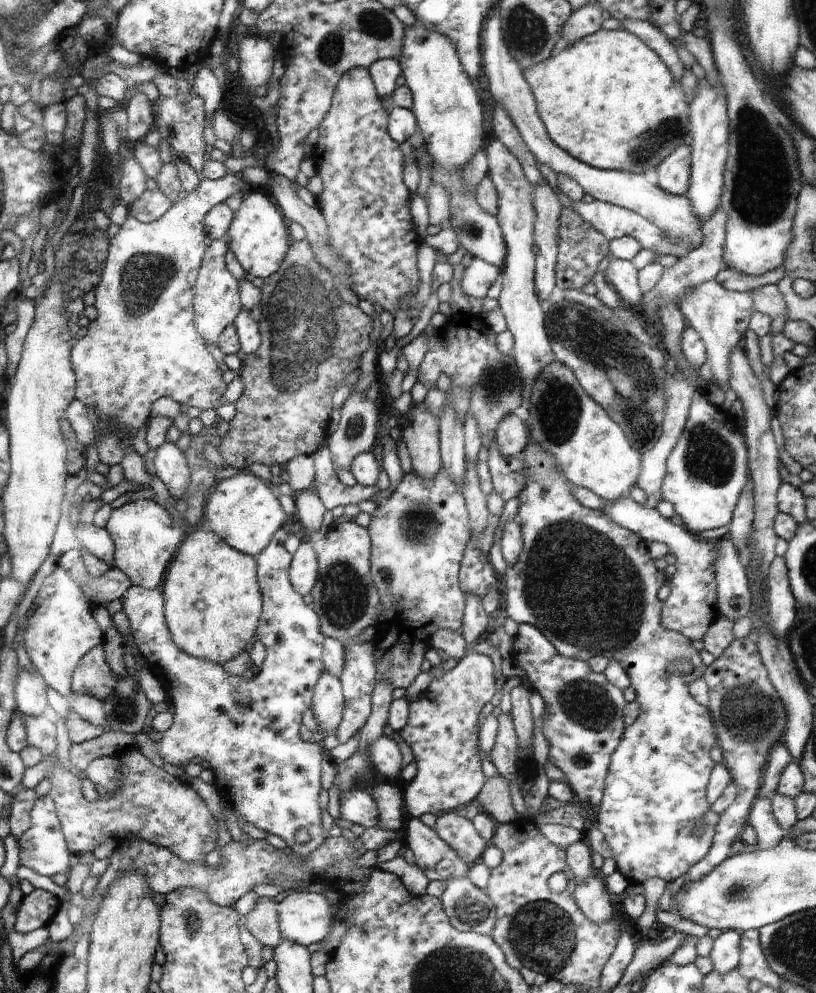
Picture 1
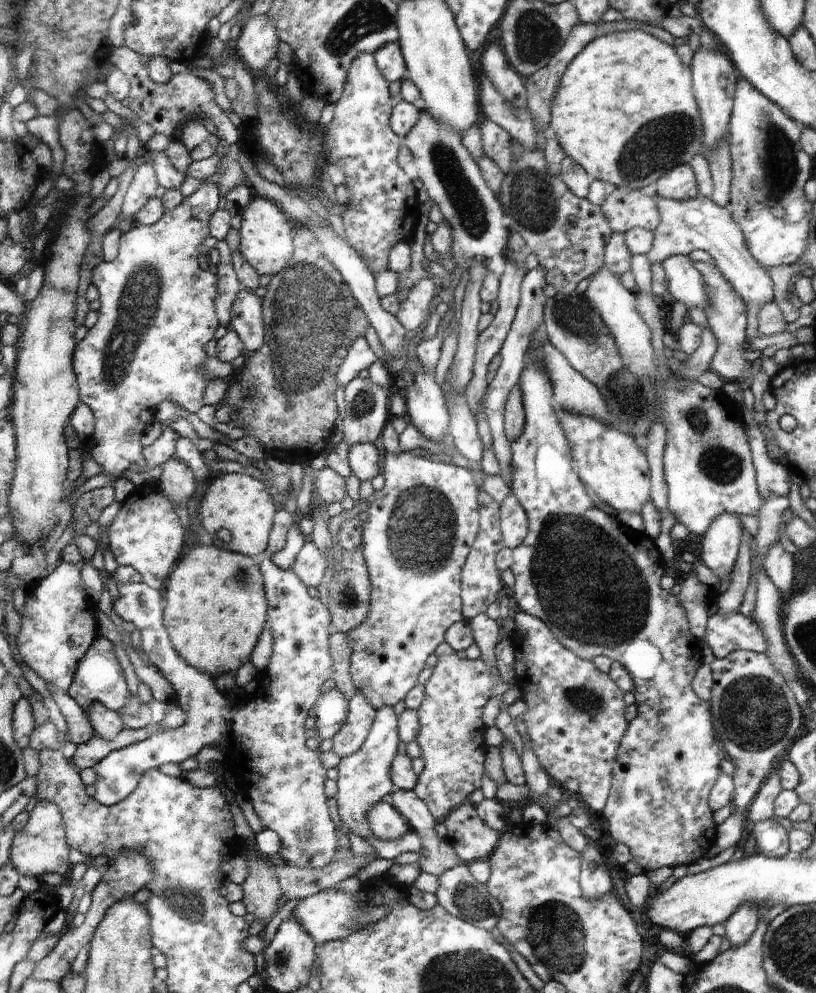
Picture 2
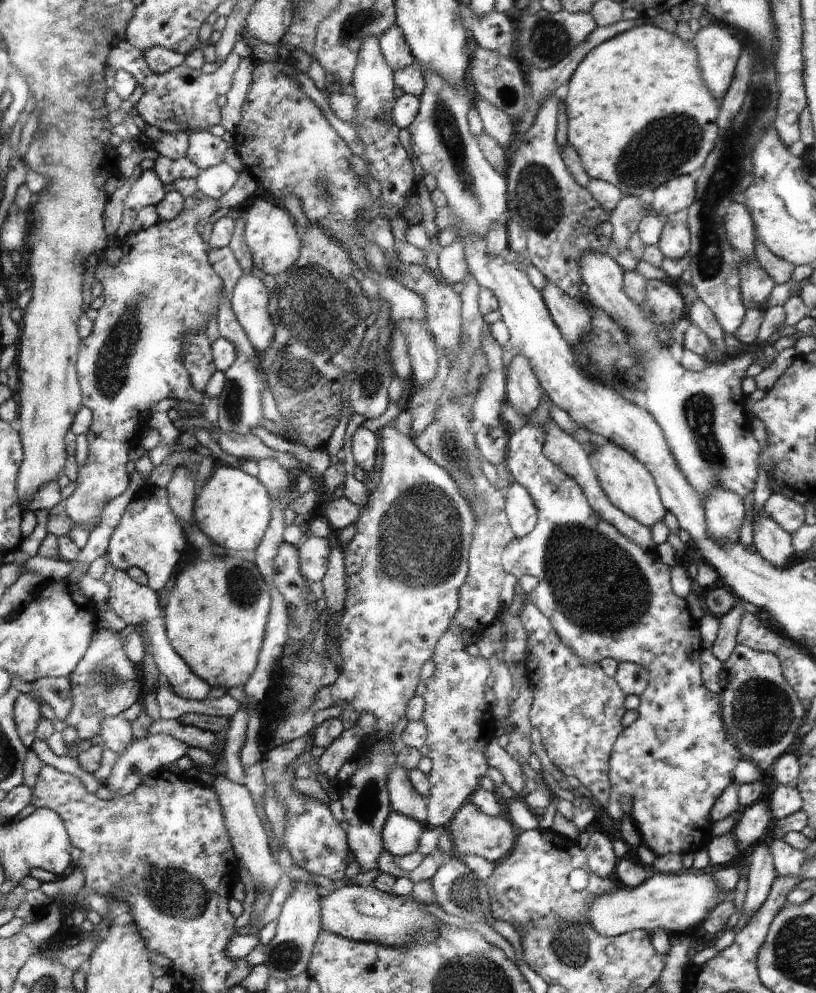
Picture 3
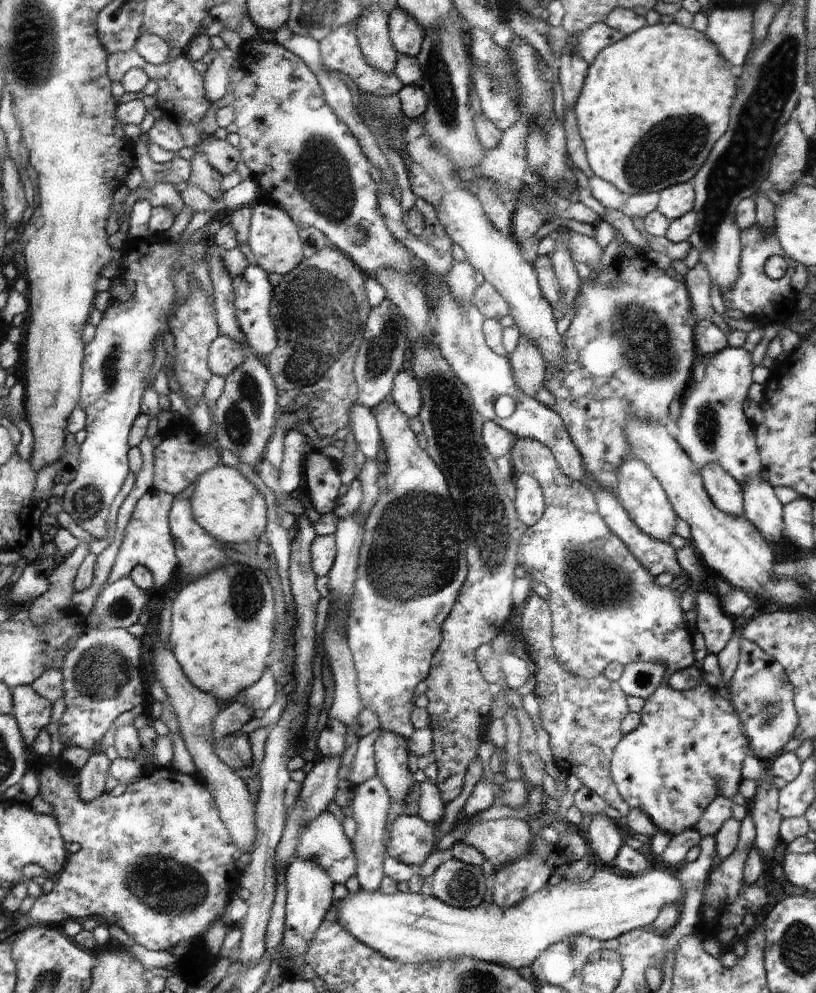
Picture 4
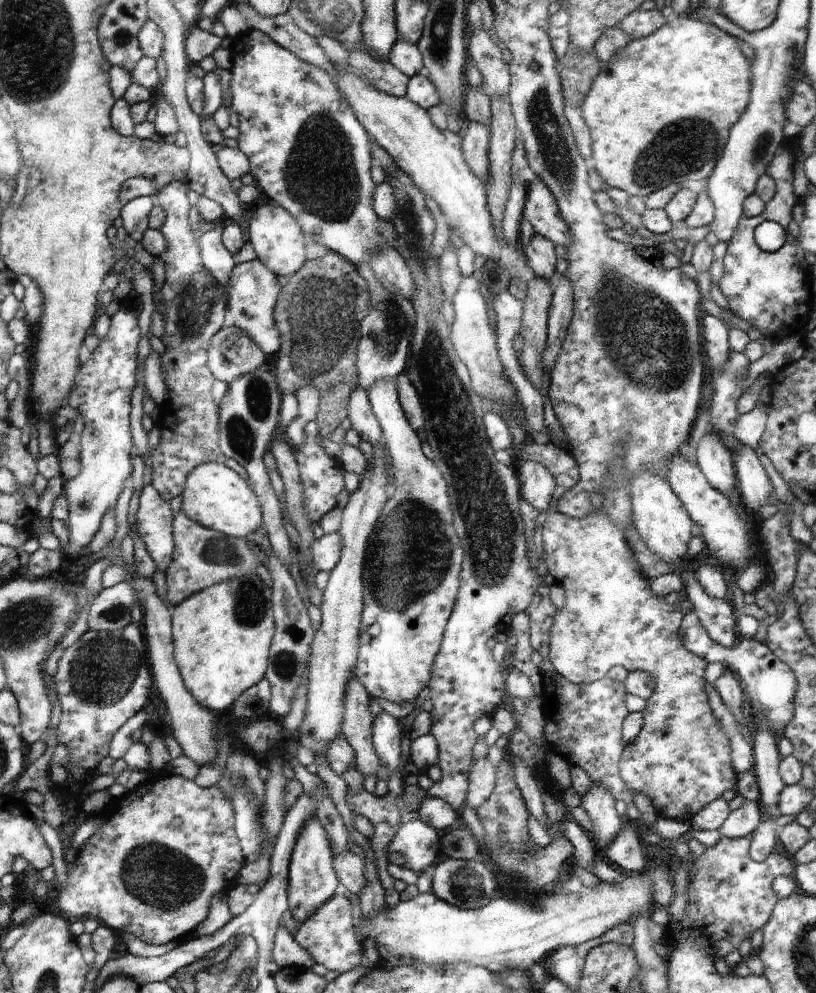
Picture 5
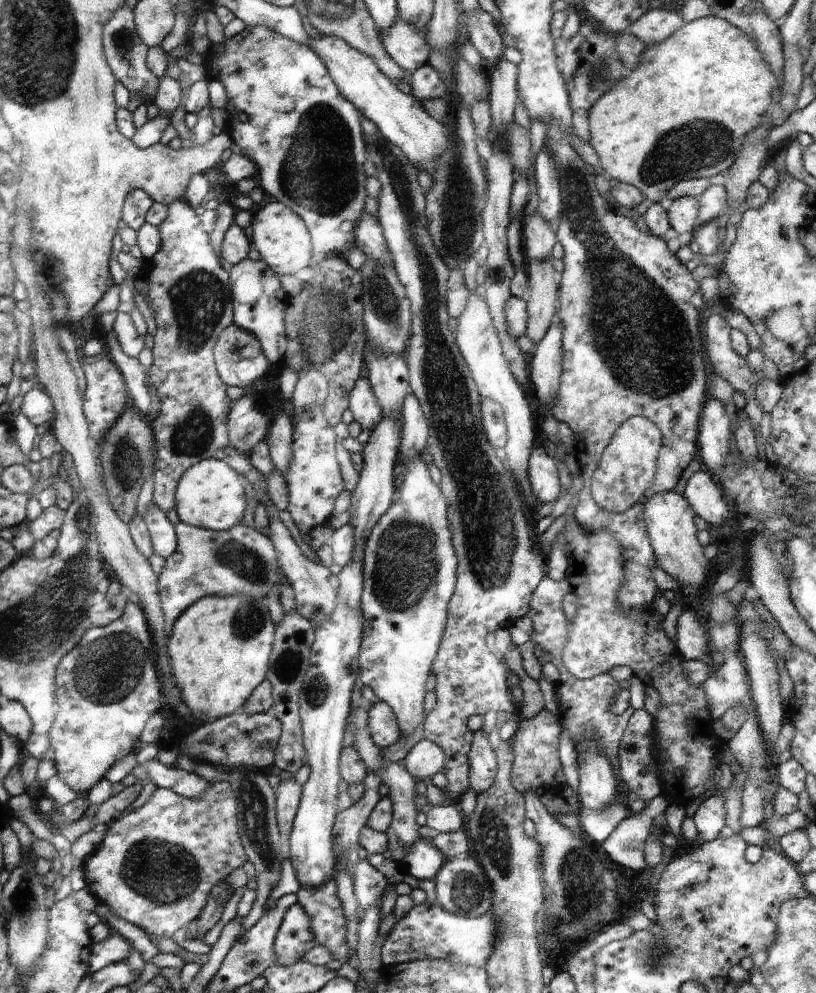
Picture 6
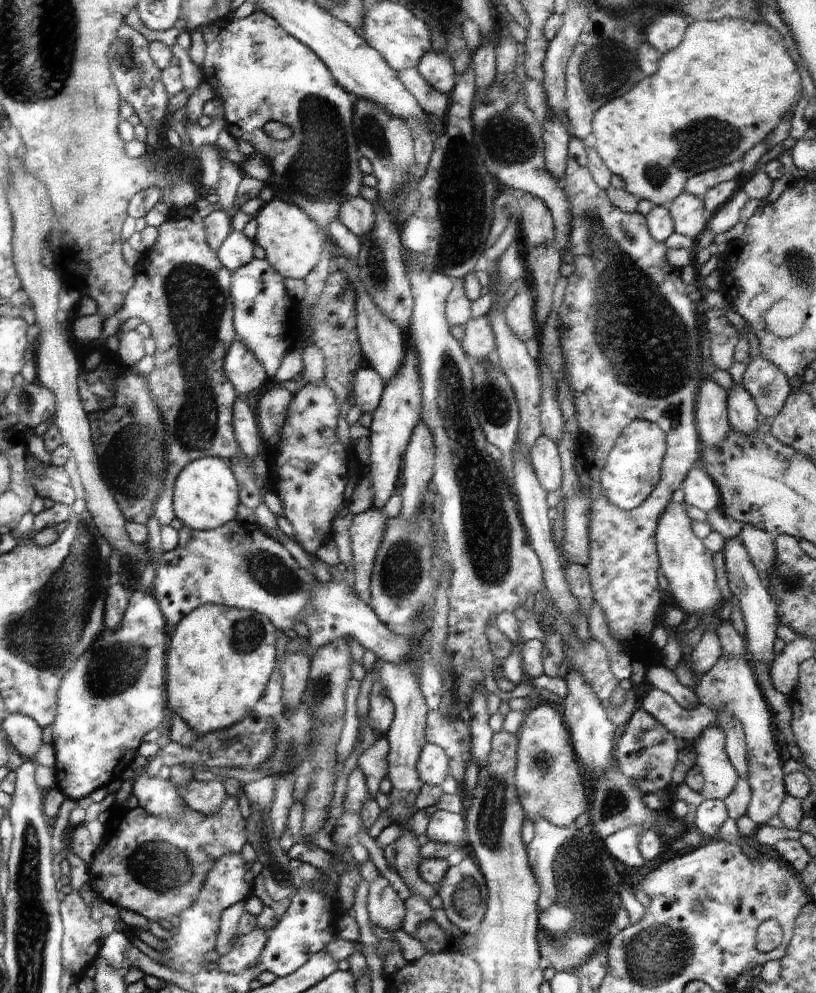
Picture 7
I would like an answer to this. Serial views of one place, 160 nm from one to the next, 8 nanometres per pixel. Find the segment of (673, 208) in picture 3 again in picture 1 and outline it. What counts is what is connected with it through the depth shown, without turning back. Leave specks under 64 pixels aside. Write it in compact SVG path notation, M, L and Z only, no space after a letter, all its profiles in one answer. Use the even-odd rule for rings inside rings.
M681 145L658 168L657 185L673 195L686 195L691 184L691 147Z

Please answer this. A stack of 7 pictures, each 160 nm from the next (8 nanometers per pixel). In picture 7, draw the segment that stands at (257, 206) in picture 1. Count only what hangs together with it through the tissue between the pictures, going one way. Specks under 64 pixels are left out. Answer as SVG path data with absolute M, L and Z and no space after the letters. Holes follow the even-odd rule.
M270 199L254 216L258 228L254 241L265 250L265 259L281 275L288 278L305 278L321 262L328 232L319 227L299 206L282 199Z

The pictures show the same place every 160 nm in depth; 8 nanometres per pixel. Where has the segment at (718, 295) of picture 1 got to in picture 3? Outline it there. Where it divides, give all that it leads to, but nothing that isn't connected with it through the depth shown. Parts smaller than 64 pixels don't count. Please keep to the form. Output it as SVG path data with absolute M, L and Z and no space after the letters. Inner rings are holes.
M666 222L657 246L664 258L677 262L689 254L691 239L686 222Z

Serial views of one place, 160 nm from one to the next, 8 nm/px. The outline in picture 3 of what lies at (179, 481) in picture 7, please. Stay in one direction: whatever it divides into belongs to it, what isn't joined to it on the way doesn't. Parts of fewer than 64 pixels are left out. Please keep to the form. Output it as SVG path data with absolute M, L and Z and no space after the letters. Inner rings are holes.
M217 463L212 476L203 485L195 498L195 525L210 538L212 544L216 543L226 550L255 550L266 534L268 522L271 522L270 496L266 494L265 486L260 484L260 478L253 477L242 469Z

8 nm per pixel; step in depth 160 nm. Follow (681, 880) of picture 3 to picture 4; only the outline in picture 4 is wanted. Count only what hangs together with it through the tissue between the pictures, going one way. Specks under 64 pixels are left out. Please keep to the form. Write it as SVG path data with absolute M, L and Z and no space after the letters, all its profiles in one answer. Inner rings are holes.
M599 866L588 879L562 881L541 888L534 895L511 907L501 907L494 902L484 901L478 908L465 909L447 905L439 898L421 893L398 891L394 895L387 895L379 890L368 892L362 888L356 894L349 894L338 902L340 924L358 940L389 959L404 964L422 964L462 957L462 960L476 959L518 970L522 966L530 967L548 947L571 937L586 935L591 939L609 941L632 929L650 926L658 918L662 907L674 902L676 906L681 906L683 885L676 875L669 874L666 869L652 868L639 875L620 876Z

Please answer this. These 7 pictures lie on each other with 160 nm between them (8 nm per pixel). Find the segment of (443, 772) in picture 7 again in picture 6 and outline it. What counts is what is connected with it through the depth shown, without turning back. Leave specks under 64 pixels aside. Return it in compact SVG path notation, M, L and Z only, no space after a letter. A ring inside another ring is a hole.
M422 739L414 745L402 761L406 770L417 780L422 781L426 778L432 778L437 772L445 770L445 754L442 748L435 742Z

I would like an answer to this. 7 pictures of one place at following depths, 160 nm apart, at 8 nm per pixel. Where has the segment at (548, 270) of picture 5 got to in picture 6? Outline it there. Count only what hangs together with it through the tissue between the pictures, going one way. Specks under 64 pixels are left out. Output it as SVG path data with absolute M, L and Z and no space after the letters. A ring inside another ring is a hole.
M538 213L525 218L522 235L524 253L528 260L546 260L552 257L552 248L557 242L555 227Z

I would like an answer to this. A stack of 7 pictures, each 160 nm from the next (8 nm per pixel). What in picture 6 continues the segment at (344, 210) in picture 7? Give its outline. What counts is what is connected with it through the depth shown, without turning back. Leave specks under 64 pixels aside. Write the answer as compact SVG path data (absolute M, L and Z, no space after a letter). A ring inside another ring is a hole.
M364 213L355 228L355 246L358 247L367 258L381 263L388 263L394 267L391 262L391 254L387 247L382 227L377 217L370 213Z

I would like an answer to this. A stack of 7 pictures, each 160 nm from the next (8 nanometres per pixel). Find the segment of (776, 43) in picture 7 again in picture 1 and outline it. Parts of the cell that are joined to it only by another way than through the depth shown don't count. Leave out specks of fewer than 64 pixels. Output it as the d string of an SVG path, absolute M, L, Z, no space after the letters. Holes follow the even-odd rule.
M600 29L598 32L585 36L582 40L574 43L572 46L561 50L557 55L552 54L550 58L539 62L537 65L531 66L529 69L523 70L526 82L529 82L531 91L533 92L535 101L537 102L538 114L541 116L548 134L554 144L569 152L574 158L580 162L593 166L597 169L607 171L626 171L629 173L642 173L647 169L656 169L667 156L670 156L681 145L692 143L691 121L690 121L690 104L688 96L685 95L682 82L673 77L668 64L664 62L655 51L640 40L639 36L628 32L626 29L606 30Z

